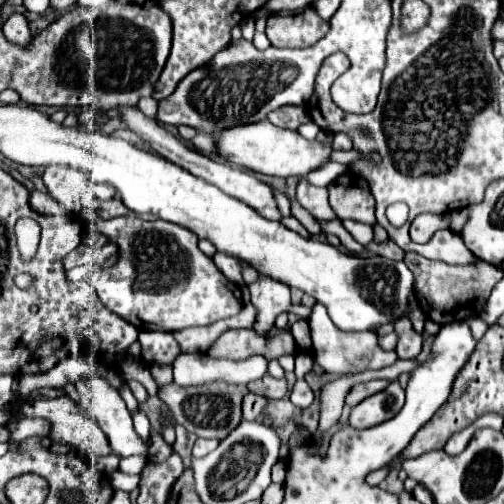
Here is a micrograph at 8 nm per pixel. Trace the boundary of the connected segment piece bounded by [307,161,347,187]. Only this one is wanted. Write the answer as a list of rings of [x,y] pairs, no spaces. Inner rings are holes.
[[[327,161],[323,163],[319,169],[307,173],[307,179],[317,185],[317,187],[327,187],[329,183],[335,181],[335,177],[339,177],[347,167],[341,165],[341,163],[335,163],[335,161]]]

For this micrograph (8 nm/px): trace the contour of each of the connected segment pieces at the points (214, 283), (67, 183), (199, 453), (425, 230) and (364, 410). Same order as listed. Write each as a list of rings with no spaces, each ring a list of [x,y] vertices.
[[[135,215],[105,221],[105,235],[117,245],[117,261],[109,269],[109,279],[97,289],[103,305],[127,323],[145,331],[179,331],[193,325],[211,325],[219,319],[233,317],[241,311],[241,291],[231,283],[197,247],[197,235],[185,227],[167,221],[141,221]]]
[[[53,165],[45,169],[45,185],[49,195],[57,199],[67,211],[79,213],[81,211],[81,195],[89,187],[89,175],[71,167]]]
[[[197,439],[193,447],[193,457],[205,457],[219,445],[219,439]]]
[[[425,213],[413,219],[409,235],[415,243],[427,243],[431,239],[431,235],[437,229],[447,229],[449,227],[449,219],[447,215],[433,215],[433,213]]]
[[[391,381],[385,391],[371,395],[369,399],[361,401],[351,409],[349,425],[355,429],[367,429],[375,427],[387,419],[393,419],[405,403],[405,391],[399,385],[399,381]]]

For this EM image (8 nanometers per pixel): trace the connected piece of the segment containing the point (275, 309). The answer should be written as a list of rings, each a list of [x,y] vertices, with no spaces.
[[[259,277],[257,283],[249,285],[249,291],[251,291],[251,303],[257,309],[257,319],[253,329],[261,335],[267,335],[273,329],[275,319],[281,313],[291,311],[289,287],[269,277]]]

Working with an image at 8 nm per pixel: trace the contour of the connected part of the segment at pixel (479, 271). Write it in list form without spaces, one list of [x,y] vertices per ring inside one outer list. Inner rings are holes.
[[[405,253],[405,265],[413,273],[413,287],[419,301],[421,311],[427,319],[435,321],[437,325],[453,323],[455,315],[459,311],[459,321],[467,319],[469,315],[479,315],[485,309],[485,299],[489,299],[493,285],[501,279],[503,271],[491,263],[485,263],[477,259],[477,263],[469,265],[449,265],[443,261],[431,261],[417,253]]]

